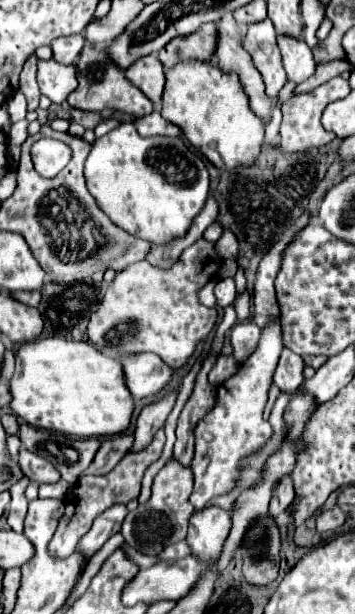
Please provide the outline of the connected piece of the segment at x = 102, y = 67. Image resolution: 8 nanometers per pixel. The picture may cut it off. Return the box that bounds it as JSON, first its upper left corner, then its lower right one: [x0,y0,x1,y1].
[67,46,153,120]

